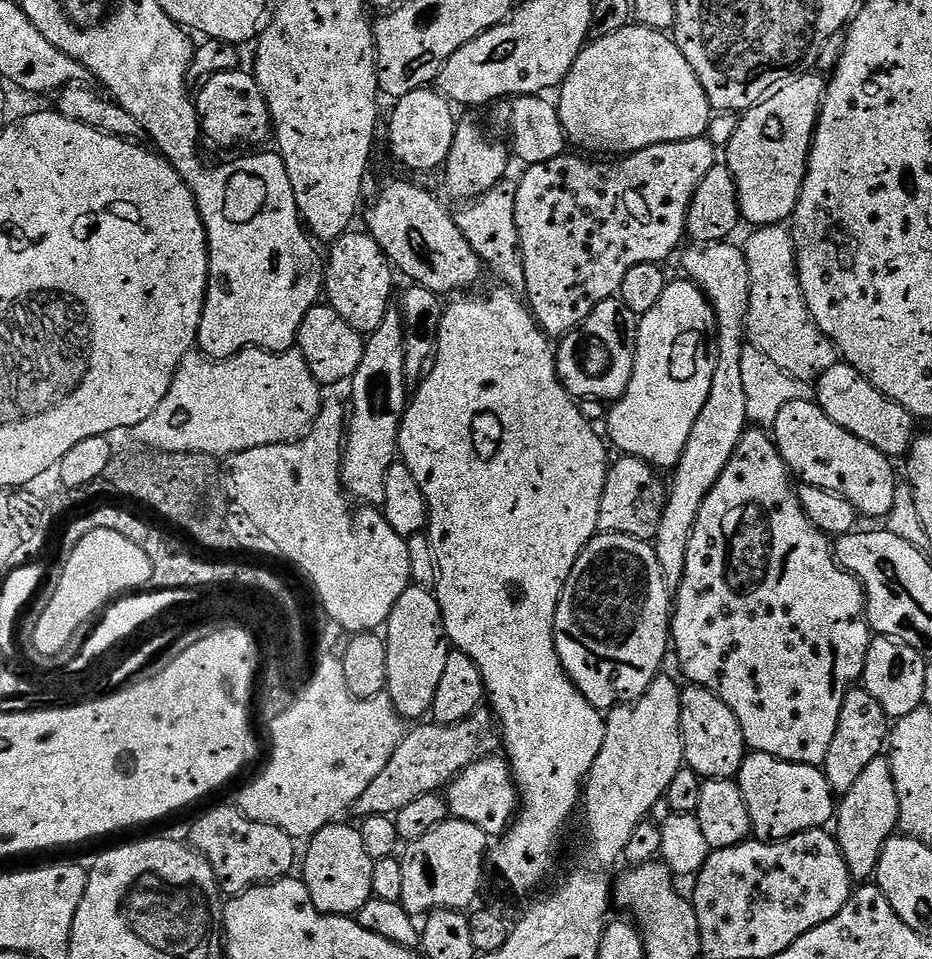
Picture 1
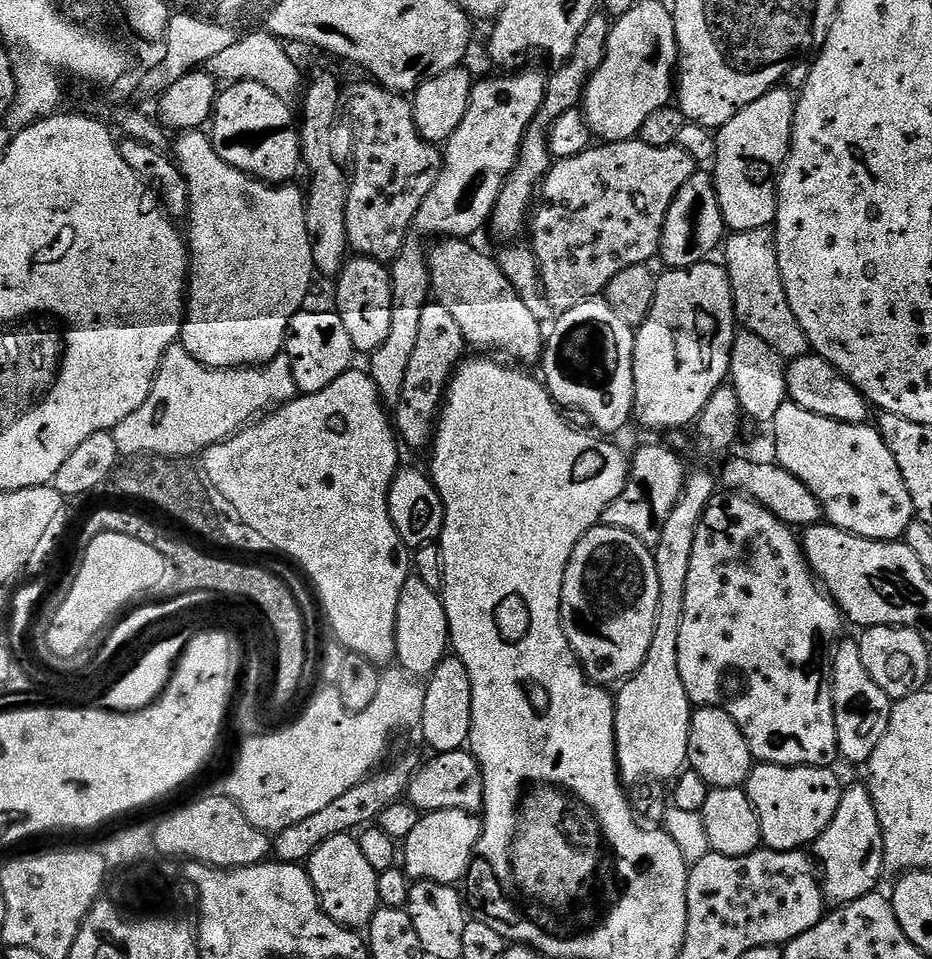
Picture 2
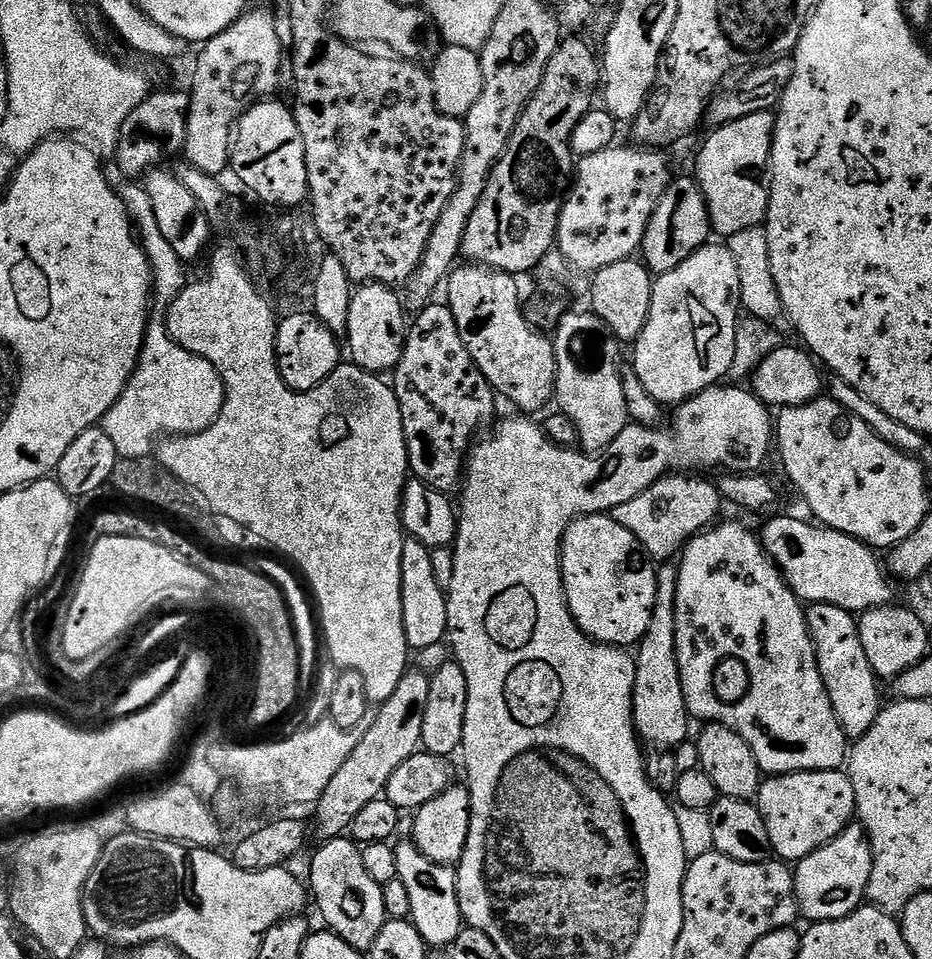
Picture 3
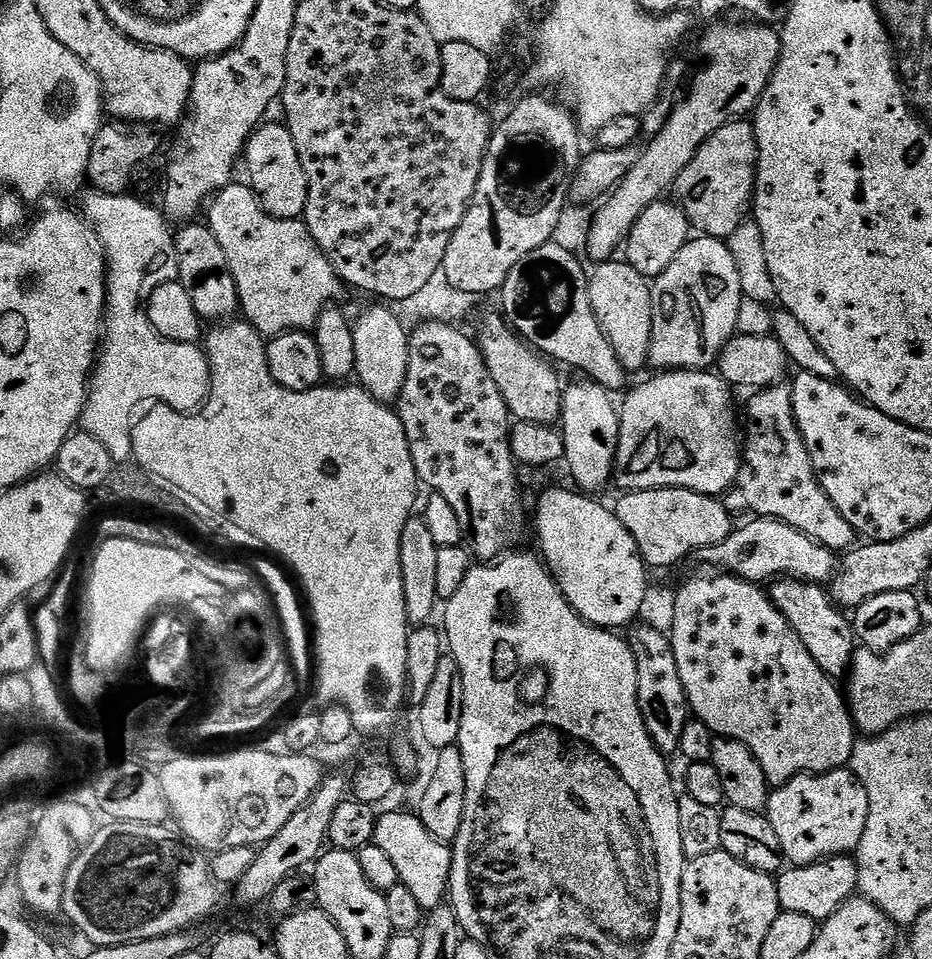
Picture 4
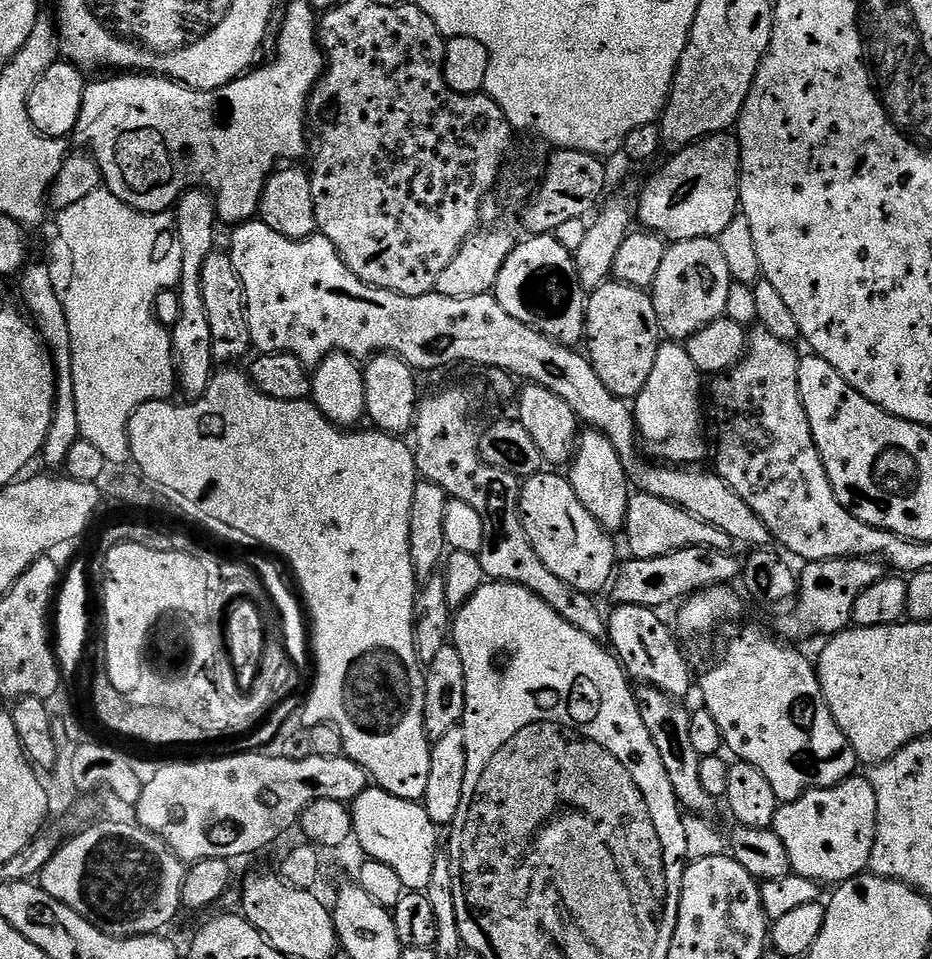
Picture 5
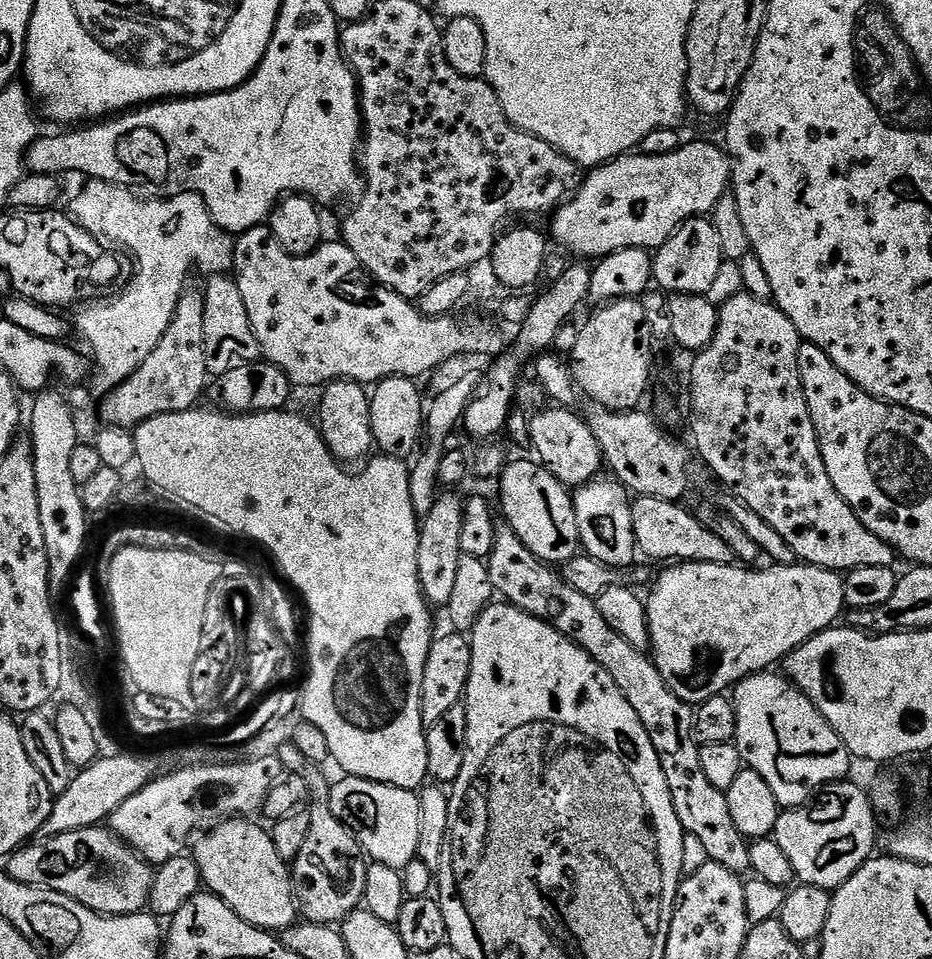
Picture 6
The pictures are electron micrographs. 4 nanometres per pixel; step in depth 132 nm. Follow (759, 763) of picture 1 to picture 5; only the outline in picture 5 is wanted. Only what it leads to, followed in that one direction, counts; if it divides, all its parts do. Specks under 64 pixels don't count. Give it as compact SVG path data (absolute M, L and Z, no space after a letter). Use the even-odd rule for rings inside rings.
M853 774L840 784L829 788L812 788L797 800L781 803L776 809L776 817L771 829L782 838L782 846L786 846L786 854L792 863L792 872L802 878L810 878L821 885L839 886L845 880L852 880L868 868L870 854L874 850L874 834L876 833L876 815L878 814L878 798L874 794L871 779Z

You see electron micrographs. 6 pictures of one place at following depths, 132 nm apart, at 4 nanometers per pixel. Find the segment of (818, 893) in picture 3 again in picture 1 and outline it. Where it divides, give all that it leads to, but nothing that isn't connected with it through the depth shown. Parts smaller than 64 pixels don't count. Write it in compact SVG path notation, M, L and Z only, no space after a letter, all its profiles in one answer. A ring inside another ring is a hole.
M881 754L870 762L870 766L866 766L866 770L862 770L858 782L854 782L854 786L850 786L850 790L839 797L834 813L834 835L853 881L868 882L875 877L882 846L886 846L899 823L900 807L894 774L890 770L887 755Z

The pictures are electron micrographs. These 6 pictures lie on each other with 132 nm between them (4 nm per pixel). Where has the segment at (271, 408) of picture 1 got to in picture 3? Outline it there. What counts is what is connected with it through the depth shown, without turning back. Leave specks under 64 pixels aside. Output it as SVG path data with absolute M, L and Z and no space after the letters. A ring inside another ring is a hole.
M153 311L148 317L148 329L144 335L144 344L140 347L140 361L132 372L132 377L122 390L118 402L105 414L102 427L110 434L110 442L114 442L117 457L125 460L142 460L153 455L157 447L157 438L170 436L193 436L209 428L218 418L224 405L224 383L214 366L206 362L204 356L190 354L178 342L174 342L168 333L166 316L163 311Z

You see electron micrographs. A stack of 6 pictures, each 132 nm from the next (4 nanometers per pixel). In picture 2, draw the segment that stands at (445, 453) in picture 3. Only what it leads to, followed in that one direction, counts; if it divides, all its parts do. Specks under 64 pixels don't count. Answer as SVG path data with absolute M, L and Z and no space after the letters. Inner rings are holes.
M435 302L428 303L426 310L422 310L418 343L414 345L410 367L406 369L406 382L402 382L402 394L394 406L394 427L405 449L427 449L431 445L444 403L444 393L452 373L462 363L464 348L466 349L466 341L454 314L450 314L446 306Z

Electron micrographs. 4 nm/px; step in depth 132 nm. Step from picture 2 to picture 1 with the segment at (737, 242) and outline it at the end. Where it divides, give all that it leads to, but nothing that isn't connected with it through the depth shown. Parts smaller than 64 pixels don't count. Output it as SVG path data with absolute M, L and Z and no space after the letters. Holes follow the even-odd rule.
M766 224L757 227L753 232L756 233L754 233L745 244L742 244L742 251L748 263L748 269L750 270L750 298L748 299L748 318L746 321L747 343L751 345L751 347L762 350L762 354L766 354L766 358L772 359L777 366L782 366L782 370L786 370L786 374L790 374L799 380L815 382L819 380L822 374L826 374L826 370L830 370L830 366L834 366L838 363L838 353L834 345L830 342L830 338L826 338L826 334L822 334L822 330L814 322L814 318L810 314L810 310L804 301L800 279L796 273L796 243L792 240L792 233L784 224Z

